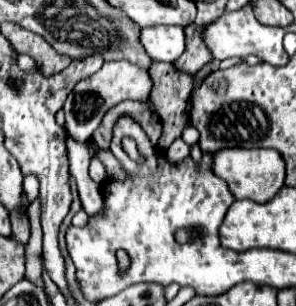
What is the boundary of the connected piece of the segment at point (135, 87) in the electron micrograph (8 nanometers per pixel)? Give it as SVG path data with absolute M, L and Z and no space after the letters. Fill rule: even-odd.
M127 60L105 62L99 72L95 72L91 78L81 80L79 84L75 84L75 88L69 92L65 106L63 106L65 120L67 120L65 128L71 132L71 136L77 142L87 142L91 138L91 134L97 130L97 126L101 124L103 114L111 106L115 106L123 100L147 100L149 90L151 90L151 78L145 68L139 68L137 64L131 64Z

